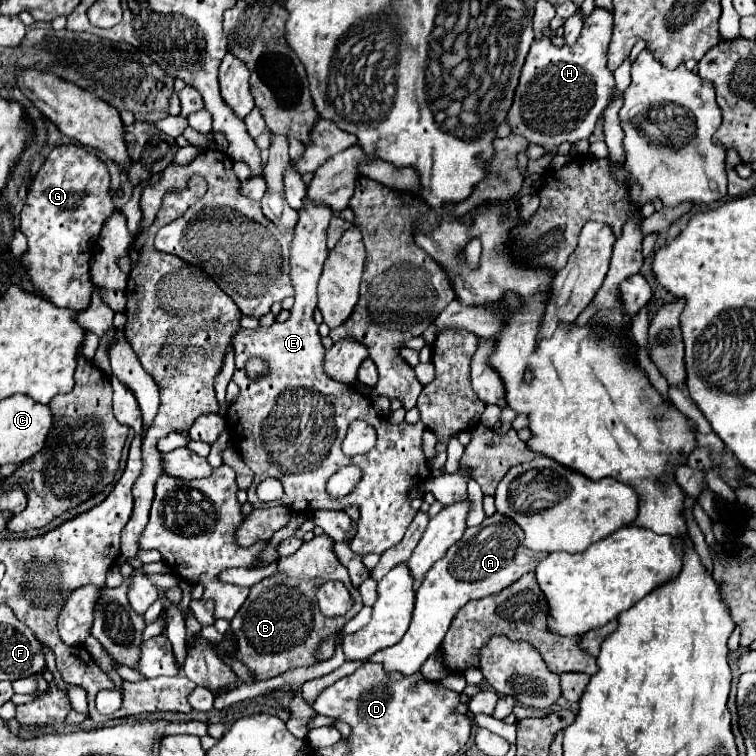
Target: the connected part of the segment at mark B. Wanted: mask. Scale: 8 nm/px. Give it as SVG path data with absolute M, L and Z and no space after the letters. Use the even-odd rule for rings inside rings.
M327 534L315 536L313 540L303 542L295 554L279 558L277 570L251 586L247 600L231 620L231 634L237 640L237 651L230 657L245 662L255 674L255 680L269 680L295 666L311 666L315 664L313 654L319 642L343 628L361 608L359 590L353 588L347 568L337 560L333 540ZM331 580L345 584L351 592L353 606L343 616L327 618L315 604L315 588Z

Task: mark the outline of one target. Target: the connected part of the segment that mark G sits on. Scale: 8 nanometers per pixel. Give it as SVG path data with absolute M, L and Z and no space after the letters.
M67 144L53 148L33 178L19 216L19 230L29 240L29 250L21 256L21 266L33 288L55 306L83 312L91 304L95 286L89 276L89 260L93 256L93 242L97 242L107 216L115 212L111 198L107 166L81 146Z

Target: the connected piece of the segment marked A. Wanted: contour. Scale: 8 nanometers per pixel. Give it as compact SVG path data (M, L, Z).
M493 514L479 526L467 528L463 538L451 546L451 550L447 550L447 558L439 560L417 588L413 620L407 634L395 646L373 654L371 660L379 662L385 672L399 672L403 676L417 674L423 662L437 652L459 608L463 608L469 600L485 598L487 594L495 594L507 588L523 574L533 572L545 556L545 552L533 552L525 548L523 532L519 526L515 526L515 522L511 522L511 518L503 518L503 514Z

